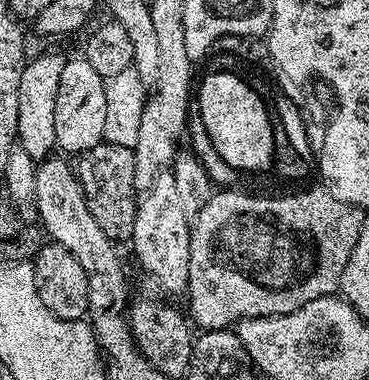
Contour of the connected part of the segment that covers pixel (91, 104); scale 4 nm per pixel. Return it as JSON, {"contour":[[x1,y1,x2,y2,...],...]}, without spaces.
{"contour":[[84,58,66,59,63,66,63,75,59,78,59,94,55,98,55,138,57,148,62,153,73,152,80,154,91,150,91,146,102,143,105,139,103,125,107,119,107,90,105,89,106,77,100,76]]}

